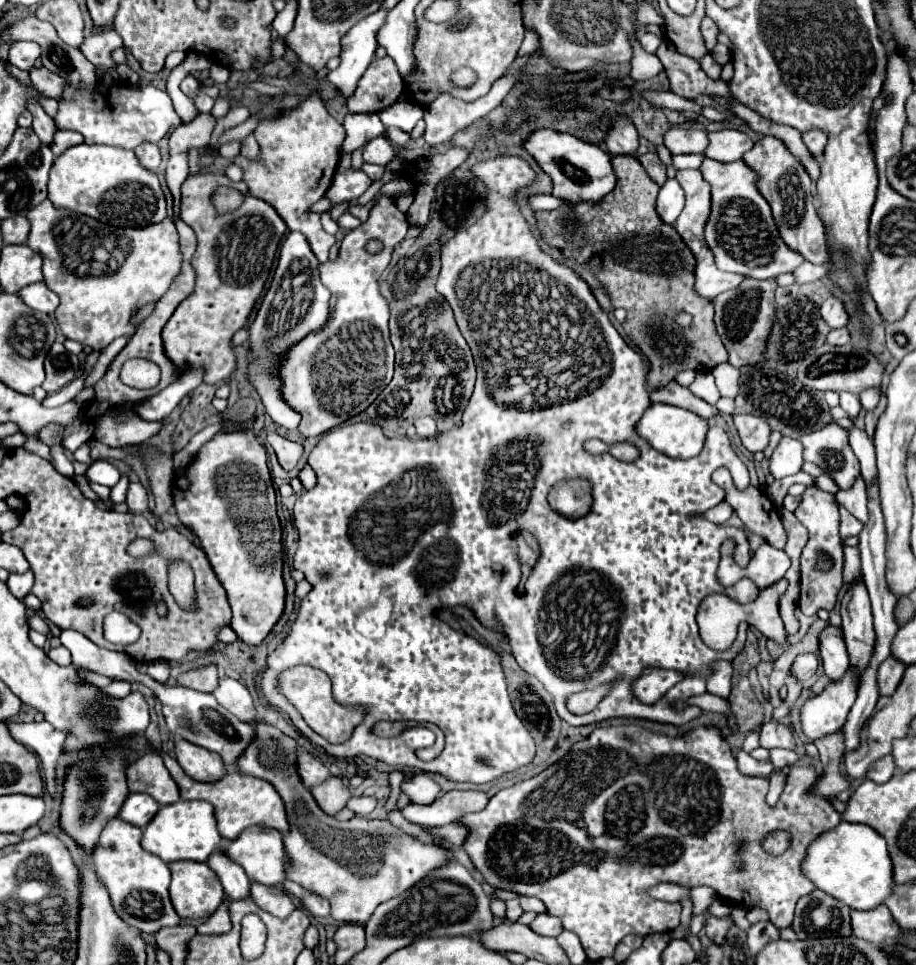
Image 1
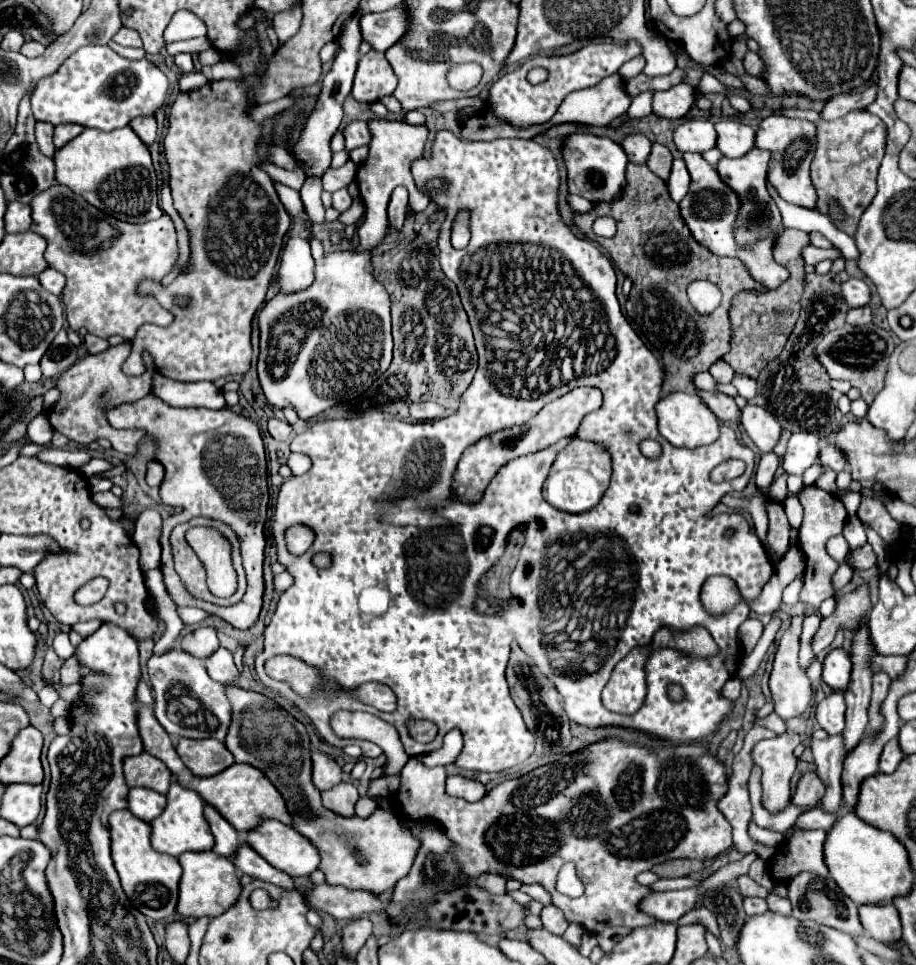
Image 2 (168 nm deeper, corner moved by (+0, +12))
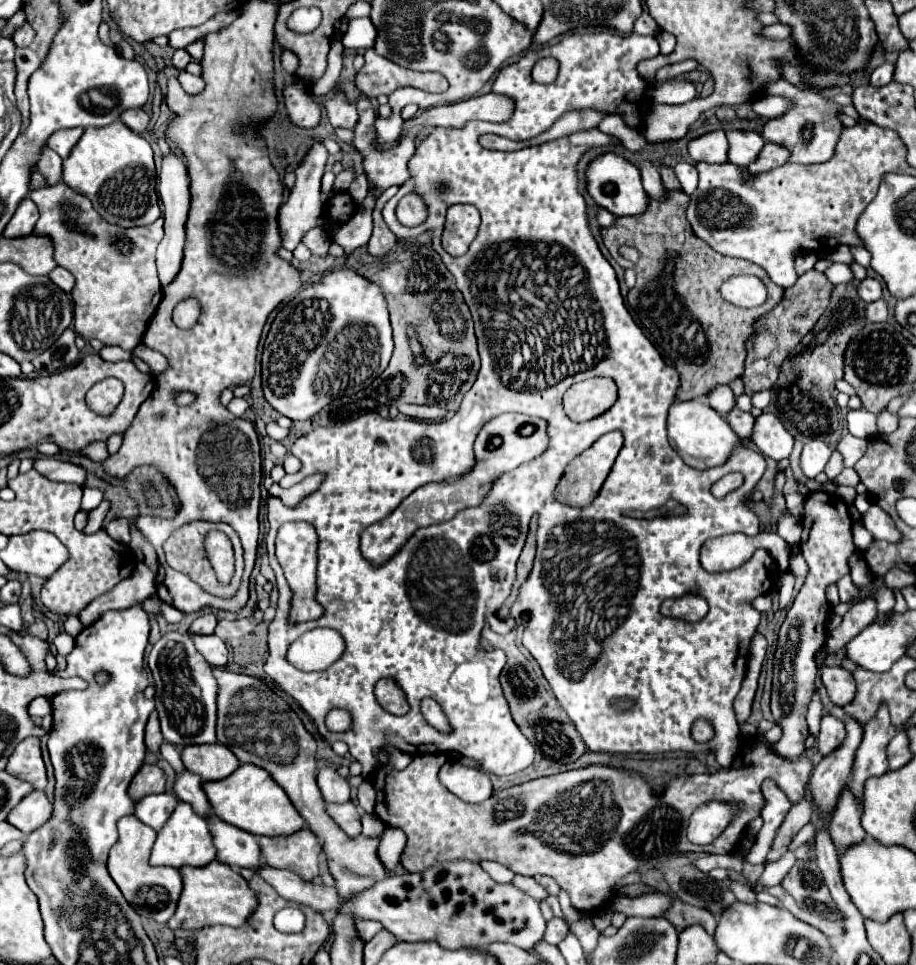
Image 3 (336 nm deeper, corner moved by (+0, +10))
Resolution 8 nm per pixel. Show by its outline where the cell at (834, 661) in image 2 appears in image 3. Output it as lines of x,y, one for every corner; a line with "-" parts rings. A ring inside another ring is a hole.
827,666
823,670
821,680
823,680
827,694
835,706
845,706
855,698
855,680
853,680
851,672
847,672
839,666
835,666
835,668

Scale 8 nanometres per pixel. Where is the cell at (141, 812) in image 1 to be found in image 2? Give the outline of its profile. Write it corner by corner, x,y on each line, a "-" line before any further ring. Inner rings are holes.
131,788
127,796
127,808
141,820
151,822
159,812
163,812
167,798
149,788

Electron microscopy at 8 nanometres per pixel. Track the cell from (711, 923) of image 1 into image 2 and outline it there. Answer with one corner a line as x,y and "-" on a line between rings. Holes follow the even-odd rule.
699,906
699,908
695,908
695,910
691,910
691,912
687,912
677,924
679,926
685,926
685,924
703,924
709,932
713,932
715,936
719,936
719,928
717,928
717,920
715,920
715,916
713,916
713,912
709,910
709,908
705,908
705,906

